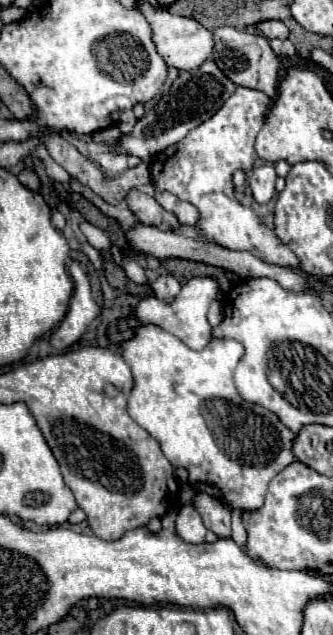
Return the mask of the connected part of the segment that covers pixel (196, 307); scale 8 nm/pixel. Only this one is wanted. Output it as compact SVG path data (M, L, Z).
M192 277L190 281L186 281L182 285L182 291L178 293L178 297L172 303L162 303L156 297L146 297L146 299L142 299L138 303L134 317L130 317L126 321L120 321L118 325L110 327L110 341L114 345L118 345L120 341L132 337L132 329L136 325L152 323L152 325L158 325L164 331L172 333L174 337L178 337L190 349L204 349L212 339L212 327L210 327L210 323L206 319L206 313L208 313L210 303L218 297L218 293L220 293L220 285L218 285L218 281L214 277Z

